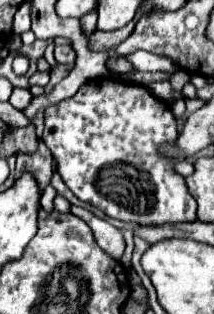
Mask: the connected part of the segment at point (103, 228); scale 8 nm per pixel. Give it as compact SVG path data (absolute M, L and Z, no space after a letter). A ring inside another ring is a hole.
M71 206L69 212L75 214L77 218L81 218L89 225L91 230L93 230L93 236L95 236L97 244L105 252L109 250L107 254L111 254L115 260L119 260L123 256L125 240L123 240L123 234L115 226L111 226L107 220L95 216L93 212L89 212L89 210L85 210L85 208L79 206Z

